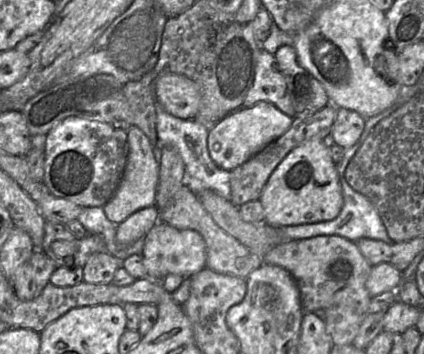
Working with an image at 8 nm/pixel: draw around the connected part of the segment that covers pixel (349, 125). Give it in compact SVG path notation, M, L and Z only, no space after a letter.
M339 108L331 128L330 142L343 149L353 146L362 135L365 118L359 113L345 108Z

